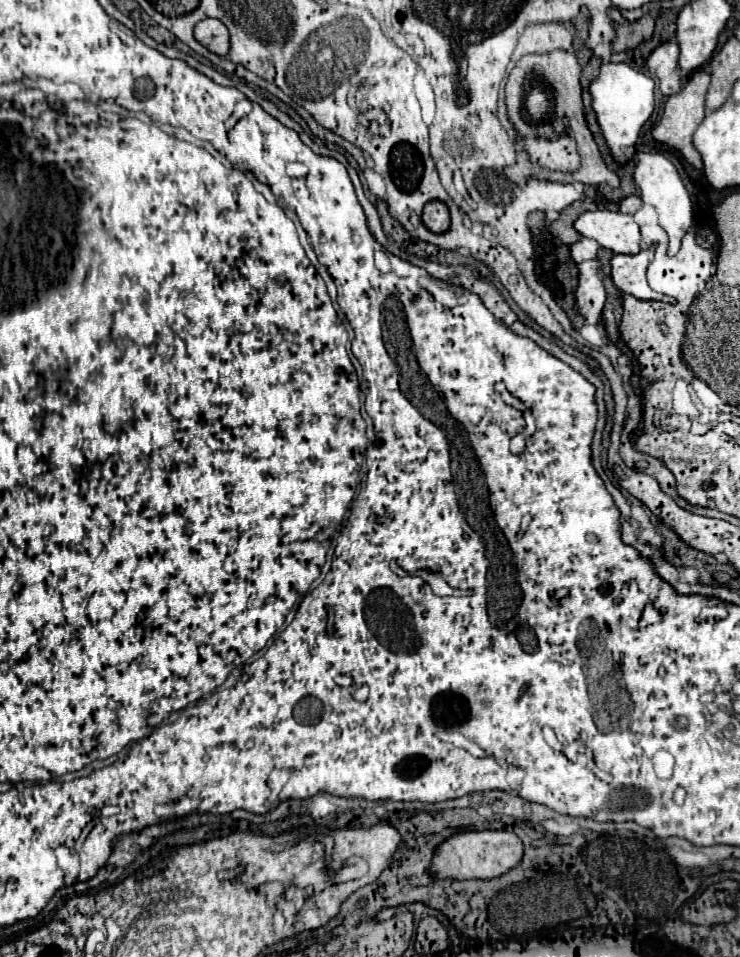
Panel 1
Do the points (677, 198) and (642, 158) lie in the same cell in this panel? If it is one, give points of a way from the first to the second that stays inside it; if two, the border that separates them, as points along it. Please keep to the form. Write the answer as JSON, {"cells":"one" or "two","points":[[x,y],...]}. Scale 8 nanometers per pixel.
{"cells":"one","points":[[656,167]]}

